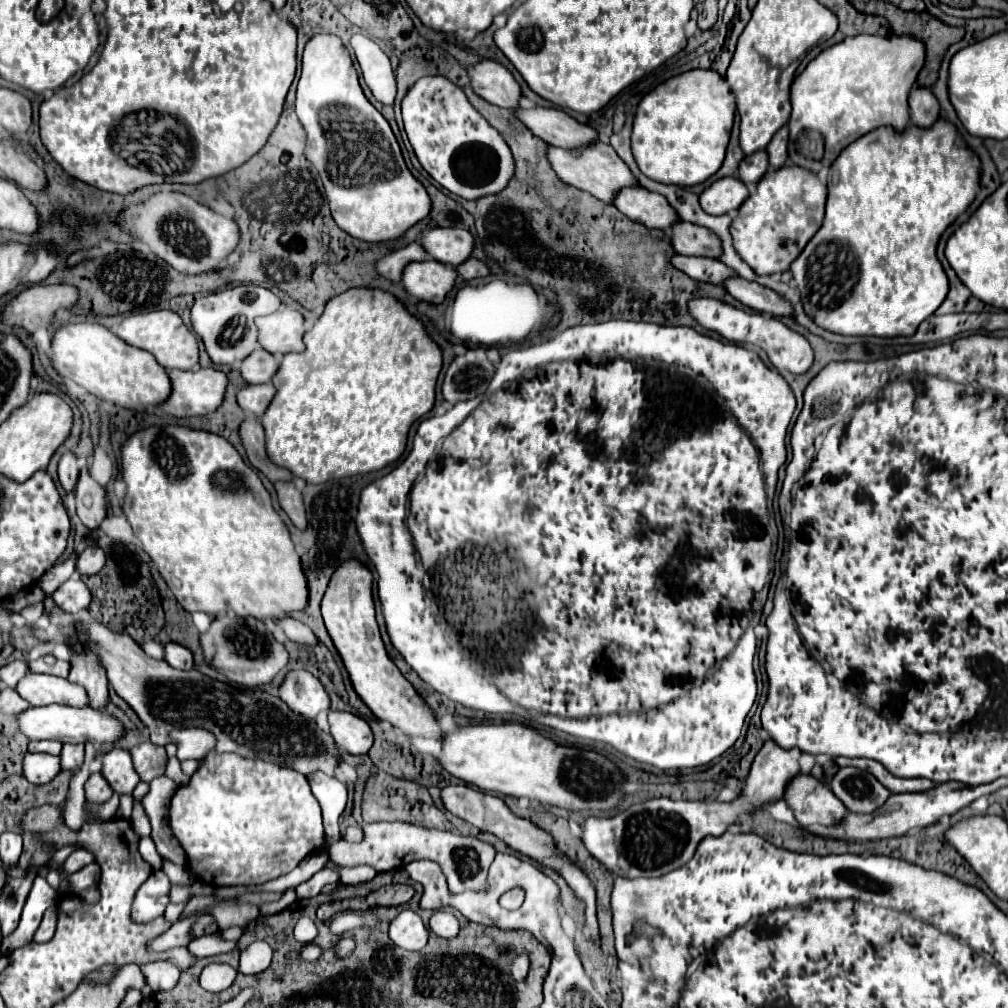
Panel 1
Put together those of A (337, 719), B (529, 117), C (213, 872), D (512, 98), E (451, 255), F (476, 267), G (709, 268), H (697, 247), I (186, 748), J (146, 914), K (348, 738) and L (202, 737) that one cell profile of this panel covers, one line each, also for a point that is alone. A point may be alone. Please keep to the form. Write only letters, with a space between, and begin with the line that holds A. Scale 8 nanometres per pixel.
A K
B
C
D
E
F
G
H
I L
J

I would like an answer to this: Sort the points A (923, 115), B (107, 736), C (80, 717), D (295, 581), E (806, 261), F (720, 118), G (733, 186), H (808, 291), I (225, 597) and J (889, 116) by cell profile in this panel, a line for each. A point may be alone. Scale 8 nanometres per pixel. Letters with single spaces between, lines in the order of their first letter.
A
B C
D I
E H
F
G
J

